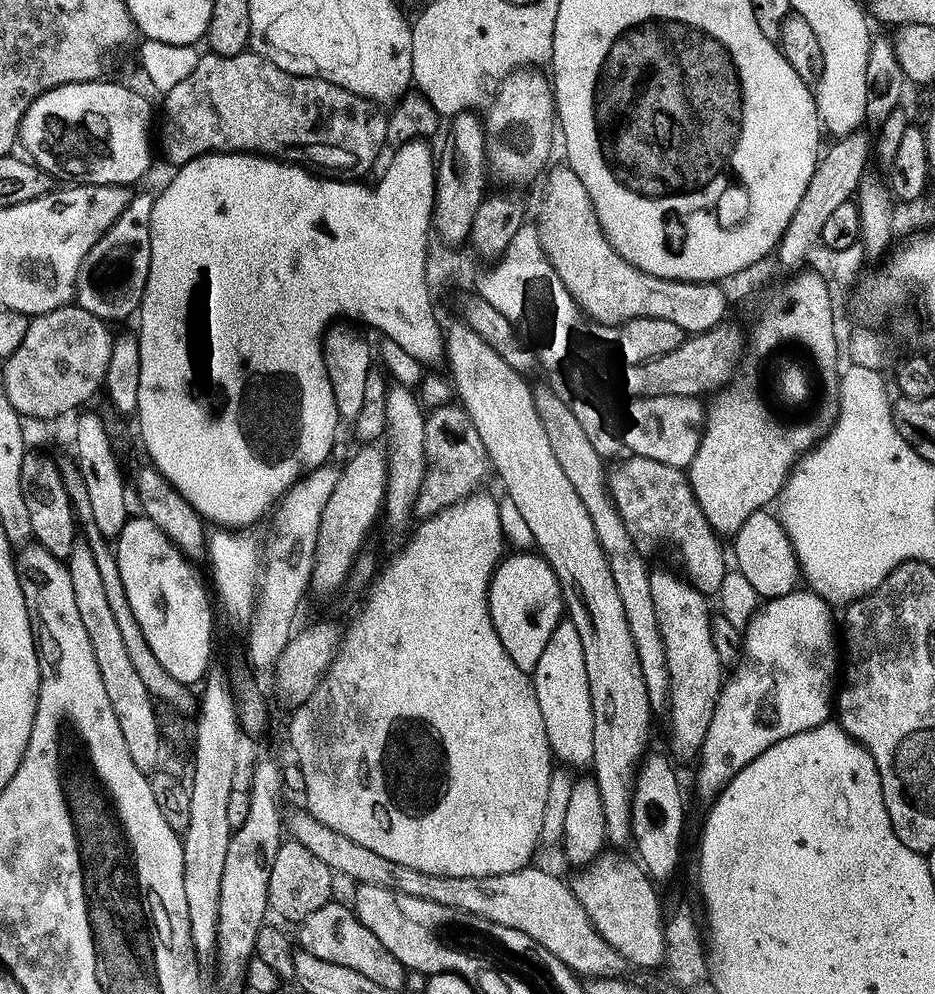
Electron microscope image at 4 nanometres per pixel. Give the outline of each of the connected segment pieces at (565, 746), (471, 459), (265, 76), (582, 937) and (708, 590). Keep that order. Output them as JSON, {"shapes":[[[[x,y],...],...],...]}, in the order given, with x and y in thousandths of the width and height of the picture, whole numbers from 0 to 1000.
{"shapes":[[[[600,623],[593,638],[588,638],[588,646],[584,646],[584,654],[580,654],[580,662],[575,662],[575,670],[567,679],[591,762],[598,768],[600,765],[609,769],[603,770],[609,774],[628,774],[635,759],[635,718],[631,710],[631,686],[627,682],[622,646],[618,646],[618,634],[614,634],[611,624]]],[[[483,404],[463,409],[453,421],[453,484],[445,495],[444,522],[458,523],[473,513],[494,505],[498,500],[512,496],[521,479],[524,479],[522,458],[516,449],[516,441],[511,441],[511,433],[507,433],[495,409]]],[[[262,50],[256,52],[253,56],[228,56],[226,54],[218,54],[213,57],[211,65],[207,66],[207,70],[203,71],[201,77],[196,78],[195,82],[191,82],[185,90],[182,90],[180,93],[174,94],[173,101],[175,101],[175,122],[170,122],[169,125],[169,133],[171,129],[171,145],[169,141],[169,149],[175,152],[175,157],[178,160],[184,164],[184,167],[195,167],[199,163],[203,163],[207,159],[212,159],[213,157],[221,157],[225,153],[264,153],[266,155],[273,155],[275,157],[286,157],[288,159],[294,159],[297,161],[303,161],[310,165],[316,165],[322,169],[328,169],[330,173],[339,176],[345,177],[349,181],[370,181],[373,183],[384,182],[386,179],[389,179],[389,176],[393,175],[394,172],[397,171],[398,168],[402,165],[402,160],[406,157],[406,152],[410,149],[413,149],[414,142],[414,125],[415,125],[415,117],[410,113],[406,114],[407,106],[405,104],[399,103],[397,101],[393,101],[389,98],[384,98],[378,95],[374,91],[370,91],[369,89],[363,89],[360,85],[354,85],[353,82],[349,82],[348,80],[341,80],[338,76],[312,76],[308,72],[304,72],[297,66],[293,66],[289,60],[282,60],[279,56],[274,55],[273,52],[268,50]]],[[[321,811],[306,821],[306,837],[318,845],[332,859],[349,867],[360,882],[369,881],[378,890],[395,889],[421,895],[426,899],[439,899],[439,903],[456,903],[456,907],[468,907],[468,911],[481,911],[481,915],[494,915],[494,920],[507,920],[528,928],[533,932],[545,932],[545,936],[558,936],[566,944],[591,959],[616,981],[627,984],[662,983],[670,974],[664,961],[639,938],[624,915],[609,888],[580,874],[566,871],[545,879],[528,879],[516,883],[486,883],[473,879],[456,879],[407,863],[398,855],[374,847],[374,843],[344,831],[328,812]]],[[[686,459],[671,460],[672,463],[663,466],[656,474],[651,474],[648,481],[650,495],[655,505],[662,515],[662,519],[674,537],[675,544],[682,551],[682,555],[690,561],[694,560],[704,549],[717,547],[721,549],[728,561],[734,574],[735,582],[754,600],[764,600],[771,592],[772,584],[779,574],[774,555],[770,549],[771,542],[763,533],[737,488],[735,476],[728,472],[717,469],[714,466],[701,465],[697,461]]]]}

